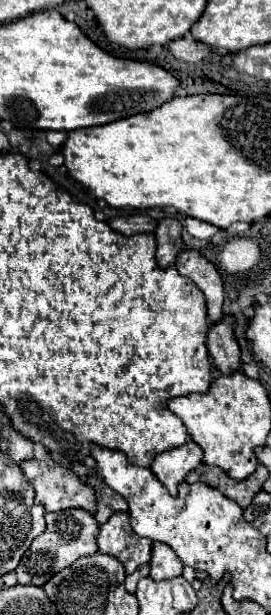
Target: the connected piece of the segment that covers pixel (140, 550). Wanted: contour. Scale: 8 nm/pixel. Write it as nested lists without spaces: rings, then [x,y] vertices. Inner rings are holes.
[[[117,512],[105,524],[101,524],[97,546],[99,552],[121,560],[127,574],[135,572],[139,564],[151,560],[151,540],[133,534],[129,526],[129,512]]]

